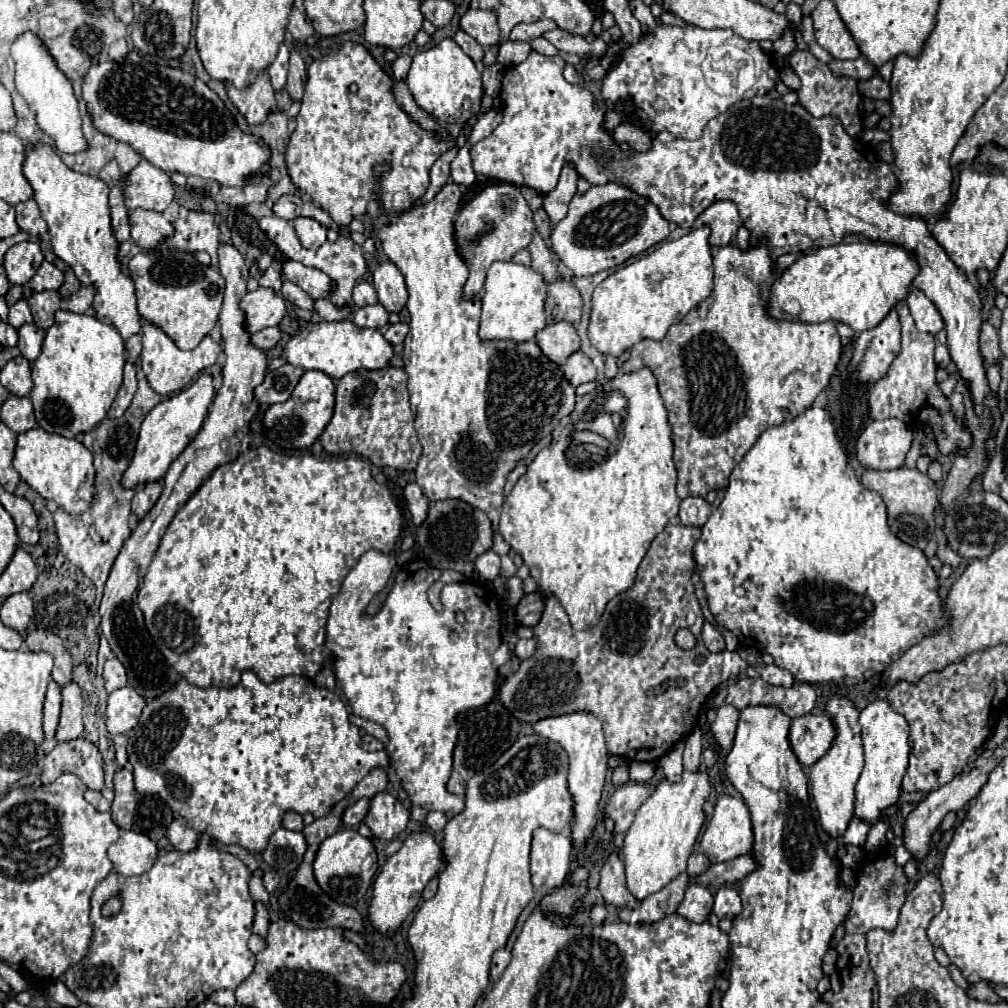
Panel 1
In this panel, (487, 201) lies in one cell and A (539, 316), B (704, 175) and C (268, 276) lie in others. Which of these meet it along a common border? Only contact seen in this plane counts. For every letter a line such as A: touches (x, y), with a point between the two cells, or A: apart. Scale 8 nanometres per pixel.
A: touches (487, 271)
B: touches (507, 182)
C: apart

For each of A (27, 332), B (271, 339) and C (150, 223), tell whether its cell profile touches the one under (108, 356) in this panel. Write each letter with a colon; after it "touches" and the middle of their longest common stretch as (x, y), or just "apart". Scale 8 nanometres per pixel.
A: touches (41, 349)
B: apart
C: apart

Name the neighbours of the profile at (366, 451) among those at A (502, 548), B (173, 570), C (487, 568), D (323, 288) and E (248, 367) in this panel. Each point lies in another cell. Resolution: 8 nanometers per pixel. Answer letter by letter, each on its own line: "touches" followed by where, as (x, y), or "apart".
A: apart
B: touches (352, 454)
C: apart
D: apart
E: apart

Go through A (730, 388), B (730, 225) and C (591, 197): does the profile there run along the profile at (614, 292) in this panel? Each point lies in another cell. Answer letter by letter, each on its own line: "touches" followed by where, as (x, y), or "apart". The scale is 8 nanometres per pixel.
A: touches (687, 313)
B: touches (709, 233)
C: touches (634, 258)

